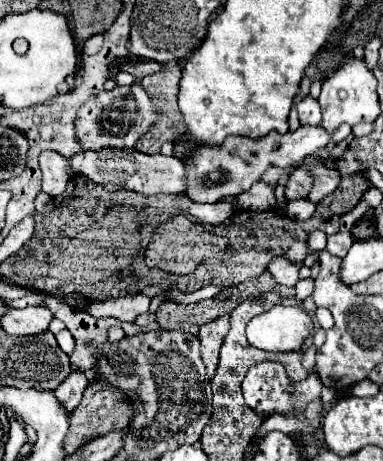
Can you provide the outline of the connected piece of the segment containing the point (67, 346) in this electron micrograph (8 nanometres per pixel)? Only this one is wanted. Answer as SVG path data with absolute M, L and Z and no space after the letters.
M60 331L60 333L56 333L56 341L58 341L58 345L60 345L60 349L66 353L66 355L70 355L72 351L74 351L74 337L70 335L70 331Z

